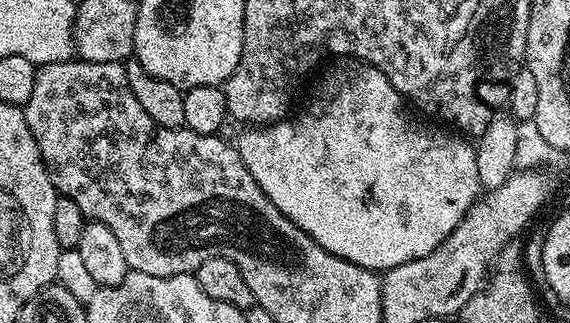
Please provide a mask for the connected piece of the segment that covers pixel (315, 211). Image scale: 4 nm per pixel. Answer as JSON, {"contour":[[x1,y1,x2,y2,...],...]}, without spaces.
{"contour":[[351,58,341,59,333,64,336,65,329,70,328,77,325,78,324,85,320,88,320,93,309,102,305,112,298,113,296,117,293,115,291,118,277,120,275,124,249,127,239,133,234,147,239,152,246,170,250,170,250,174,254,174,254,182,258,182,258,186,262,186,266,198,270,198,270,202,274,202,274,206,278,206,278,210,282,210,282,214,286,214,286,218,290,218,290,222,298,225,305,234,314,238,314,242,318,242,318,246,322,246,330,254,341,256,344,260,373,270,387,270,428,256,456,229,458,222,464,220,464,216,481,195,475,147,467,139,461,138,443,127,433,126,423,119,415,120,408,113,409,105,404,97,398,90,394,90,394,86,390,86,390,78,386,78,386,74,382,74,382,70,378,70,372,64]]}

